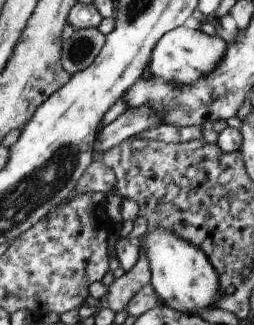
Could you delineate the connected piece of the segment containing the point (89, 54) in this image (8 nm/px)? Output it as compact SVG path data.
M97 27L75 30L69 39L62 42L62 67L64 67L70 75L74 75L90 67L96 57L98 57L100 51L102 51L105 43L105 35L100 33Z

